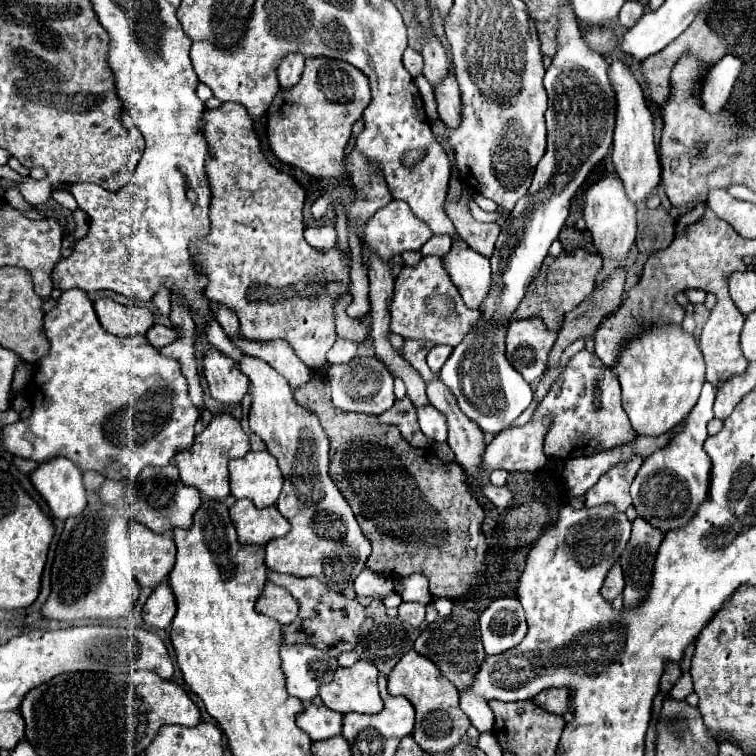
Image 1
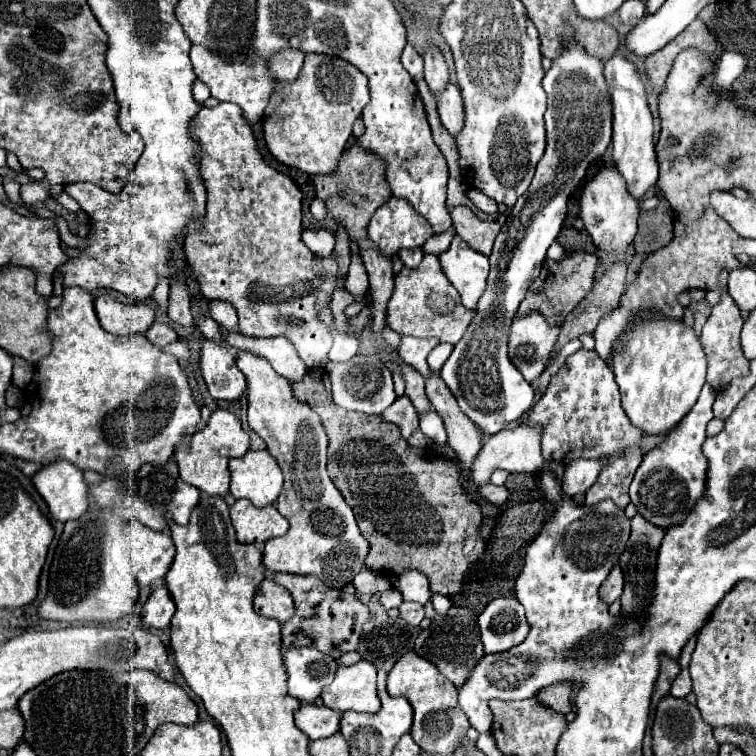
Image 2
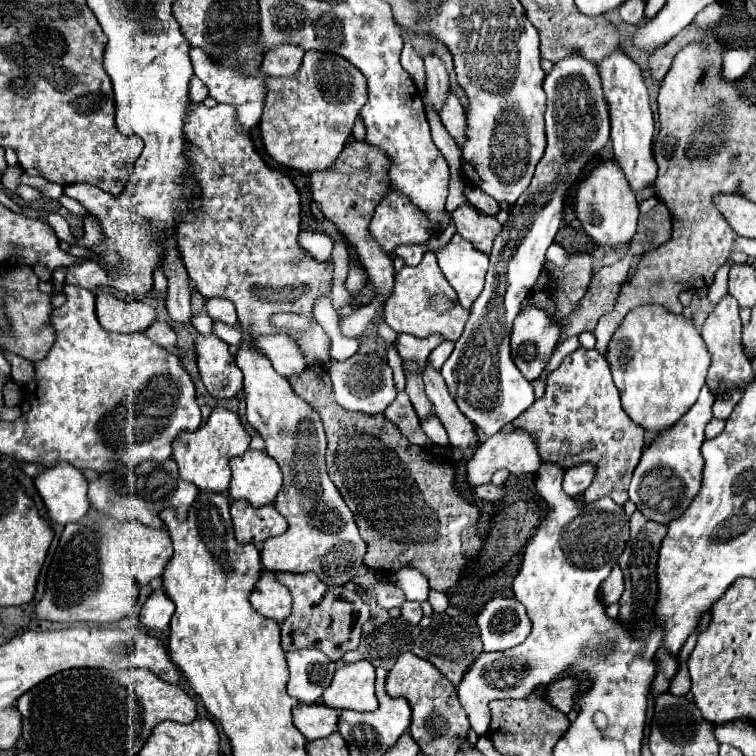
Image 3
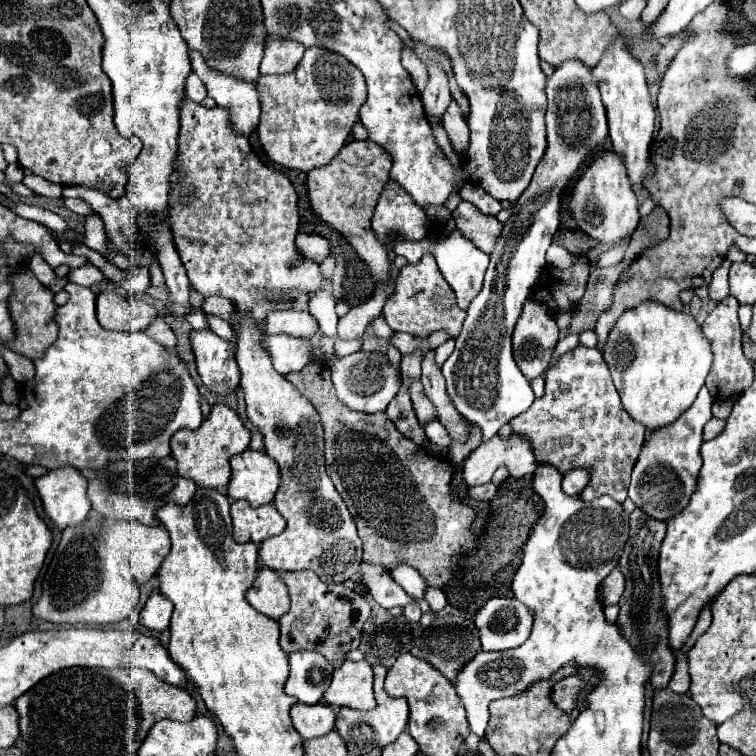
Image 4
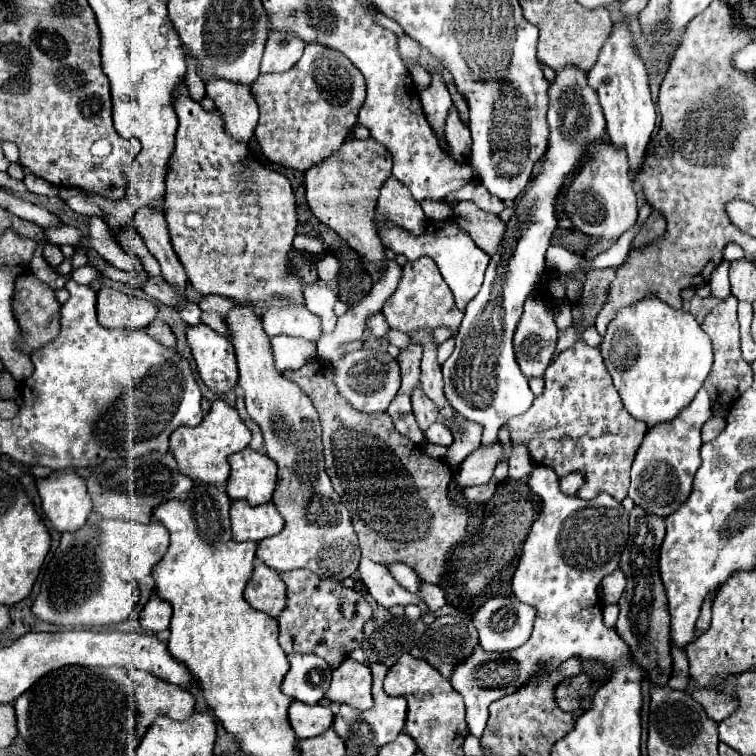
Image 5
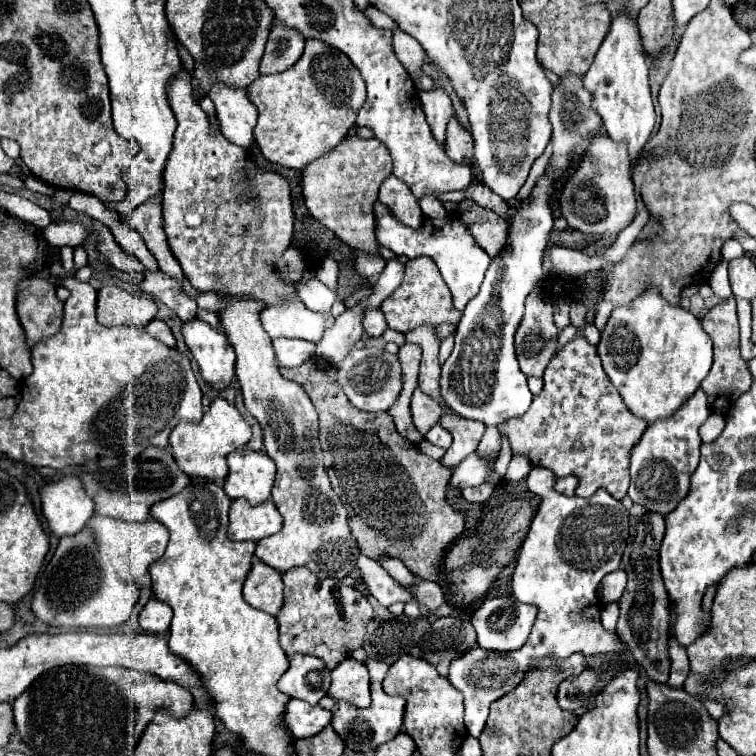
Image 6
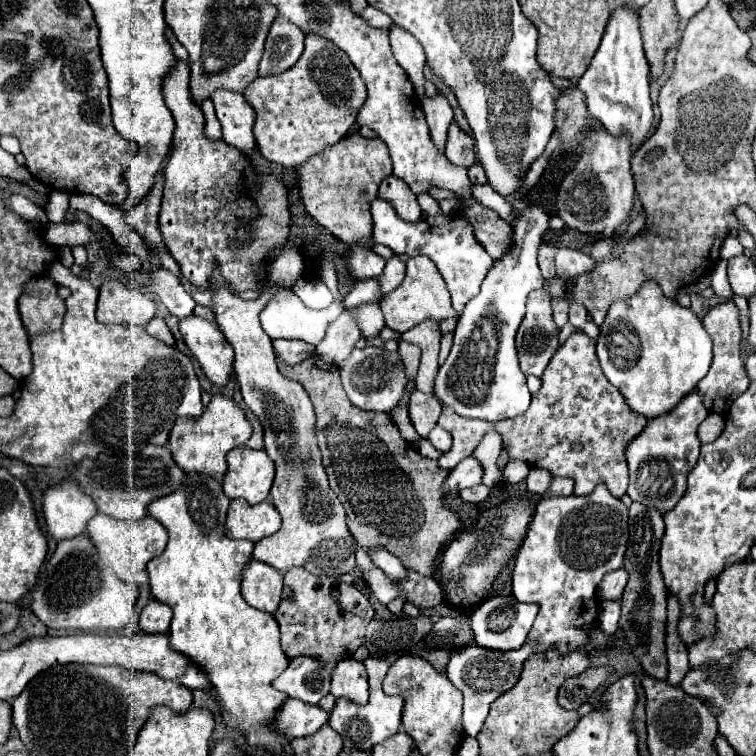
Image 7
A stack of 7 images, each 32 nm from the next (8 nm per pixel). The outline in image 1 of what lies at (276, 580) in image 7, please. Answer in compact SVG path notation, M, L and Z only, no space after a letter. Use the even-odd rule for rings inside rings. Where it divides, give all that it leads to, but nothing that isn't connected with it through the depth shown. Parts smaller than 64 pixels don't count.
M268 580L264 584L264 592L256 600L256 612L270 616L278 620L282 626L286 626L298 614L298 604L286 588L280 588Z

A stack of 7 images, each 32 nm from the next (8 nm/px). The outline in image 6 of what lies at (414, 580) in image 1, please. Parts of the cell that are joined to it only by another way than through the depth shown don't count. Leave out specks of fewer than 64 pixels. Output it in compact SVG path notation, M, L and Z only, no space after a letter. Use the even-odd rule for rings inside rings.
M382 556L380 560L376 560L396 582L400 582L400 584L408 584L408 582L412 582L412 572L400 562L400 560L396 560L396 558L390 558L390 556Z

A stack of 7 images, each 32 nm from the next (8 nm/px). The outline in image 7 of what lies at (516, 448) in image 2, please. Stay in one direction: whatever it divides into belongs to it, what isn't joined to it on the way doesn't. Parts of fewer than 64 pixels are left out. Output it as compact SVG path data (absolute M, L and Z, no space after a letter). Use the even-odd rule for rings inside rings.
M468 456L456 468L450 470L450 474L448 474L446 482L440 486L440 490L442 490L442 496L446 498L452 492L458 492L472 484L480 484L480 480L482 480L482 468L476 458ZM514 460L514 462L509 462L507 464L503 471L502 478L504 482L516 484L520 482L520 480L524 480L524 478L528 476L528 472L530 472L530 466L528 466L526 462Z

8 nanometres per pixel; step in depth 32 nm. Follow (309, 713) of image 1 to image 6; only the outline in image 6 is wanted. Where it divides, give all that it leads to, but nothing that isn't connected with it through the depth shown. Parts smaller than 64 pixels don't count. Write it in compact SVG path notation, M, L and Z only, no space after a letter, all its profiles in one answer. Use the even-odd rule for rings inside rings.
M290 700L284 712L284 726L294 738L310 738L330 724L332 712L320 706L310 706L302 700Z

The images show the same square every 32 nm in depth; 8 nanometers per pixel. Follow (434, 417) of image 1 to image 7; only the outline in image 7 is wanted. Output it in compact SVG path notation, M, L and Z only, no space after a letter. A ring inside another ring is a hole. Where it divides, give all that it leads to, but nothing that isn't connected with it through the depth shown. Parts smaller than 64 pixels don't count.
M436 426L436 428L430 432L428 440L430 440L432 446L434 446L436 450L440 450L442 454L448 452L448 448L452 448L452 436L450 436L446 430L442 430L440 426Z

